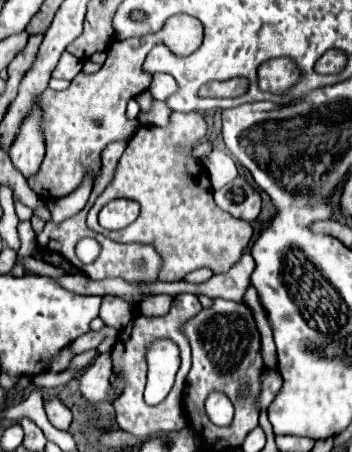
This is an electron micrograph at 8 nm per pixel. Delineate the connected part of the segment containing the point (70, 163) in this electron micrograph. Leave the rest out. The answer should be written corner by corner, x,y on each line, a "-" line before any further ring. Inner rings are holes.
154,35
116,41
108,49
108,59
98,73
78,73
64,91
46,89
40,95
42,133
46,143
46,159
40,171
28,179
32,191
46,193
50,199
70,195
80,187
84,177
100,173
100,151
112,141
126,141
138,129
138,121
126,119
126,103
146,91
152,75
142,71
142,63
154,47

